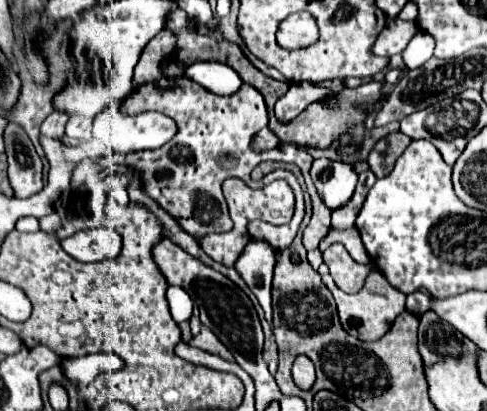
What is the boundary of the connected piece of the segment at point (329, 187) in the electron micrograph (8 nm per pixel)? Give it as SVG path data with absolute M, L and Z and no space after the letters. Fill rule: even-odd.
M317 158L313 162L311 176L319 196L331 210L349 202L358 182L358 174L349 162L337 162L329 158Z

